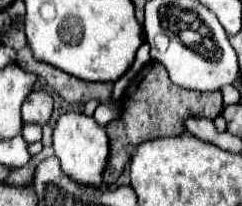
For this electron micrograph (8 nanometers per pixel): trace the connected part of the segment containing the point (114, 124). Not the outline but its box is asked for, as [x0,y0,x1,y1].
[103,61,223,183]

